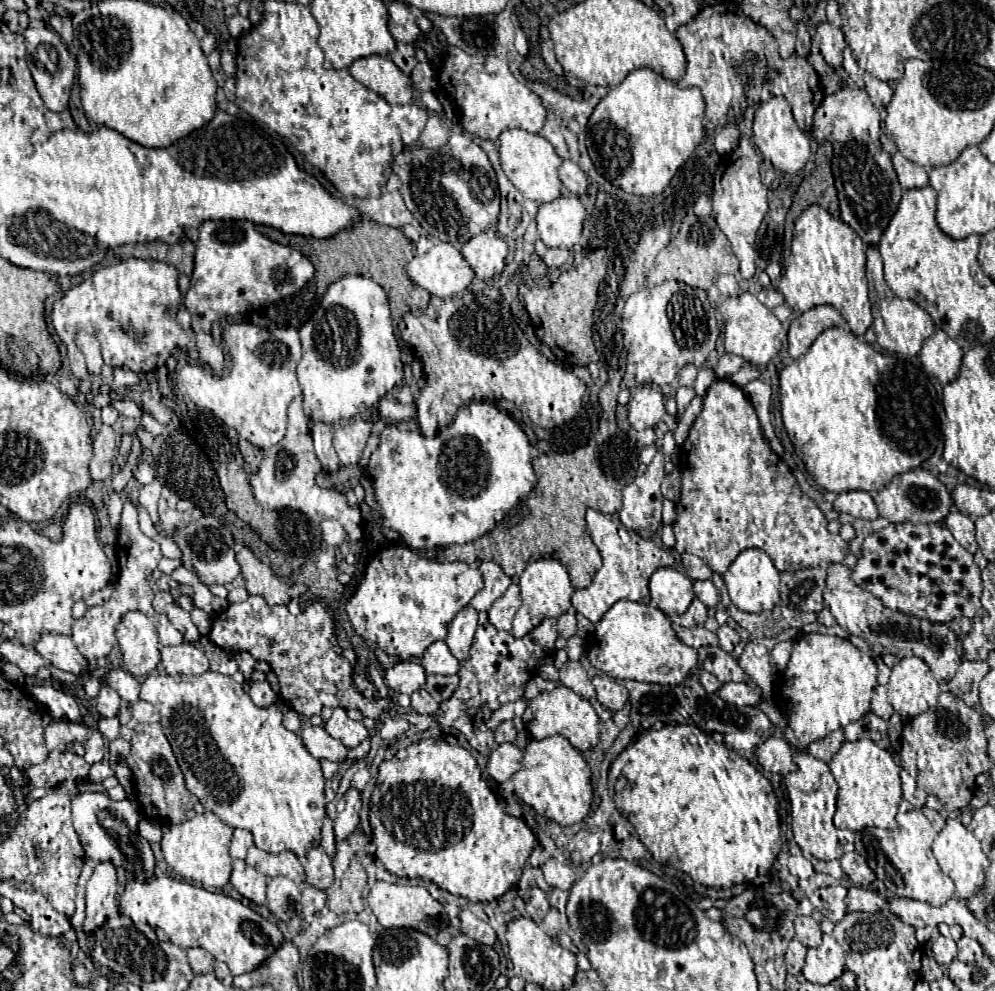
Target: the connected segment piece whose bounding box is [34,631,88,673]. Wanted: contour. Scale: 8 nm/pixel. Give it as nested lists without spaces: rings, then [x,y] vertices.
[[[44,631],[40,639],[34,643],[34,649],[58,669],[64,669],[70,673],[88,671],[88,663],[78,653],[70,635],[52,635]]]

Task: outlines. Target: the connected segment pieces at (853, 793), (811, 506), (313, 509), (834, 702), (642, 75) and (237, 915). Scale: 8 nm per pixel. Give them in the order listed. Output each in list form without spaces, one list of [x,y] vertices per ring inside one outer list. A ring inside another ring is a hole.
[[[870,739],[860,741],[844,741],[840,751],[828,763],[836,783],[838,783],[838,801],[834,825],[838,829],[860,831],[866,827],[882,827],[894,829],[896,809],[902,799],[900,775],[892,755],[886,749],[880,749]]]
[[[716,379],[706,395],[700,415],[696,417],[688,439],[680,447],[680,471],[682,471],[682,495],[676,503],[676,521],[672,525],[676,535],[674,549],[678,553],[692,553],[706,561],[706,565],[724,575],[730,563],[744,549],[762,549],[772,559],[778,571],[798,571],[808,567],[828,567],[832,563],[844,563],[850,553],[848,543],[826,529],[828,521],[818,505],[802,493],[791,469],[780,463],[780,458],[768,445],[760,421],[752,403],[742,389],[726,379]]]
[[[296,397],[288,405],[288,431],[280,443],[270,447],[264,453],[264,459],[260,463],[260,469],[250,475],[250,485],[254,491],[256,501],[266,507],[266,509],[296,509],[308,515],[310,521],[322,523],[324,519],[332,517],[340,521],[348,533],[350,539],[360,539],[362,537],[362,517],[358,507],[350,507],[346,497],[336,491],[336,489],[326,489],[316,483],[318,471],[324,467],[320,465],[314,447],[312,447],[312,437],[308,431],[308,419],[302,411],[302,397]]]
[[[804,633],[792,649],[790,663],[782,677],[782,691],[788,697],[786,739],[794,747],[806,747],[828,733],[858,721],[870,711],[876,683],[876,663],[868,653],[846,639],[822,633]]]
[[[652,69],[632,71],[618,87],[614,87],[594,109],[588,121],[588,153],[594,167],[612,185],[632,195],[652,197],[662,193],[676,171],[694,155],[696,147],[704,141],[704,97],[698,87],[680,89],[676,83],[664,79]]]
[[[166,875],[148,881],[128,881],[126,889],[118,895],[118,905],[135,925],[147,923],[150,927],[162,929],[174,945],[184,949],[206,949],[214,955],[214,959],[224,961],[232,975],[256,969],[282,943],[280,929],[250,907],[244,907],[240,901],[222,893],[210,893],[198,885],[170,879]]]

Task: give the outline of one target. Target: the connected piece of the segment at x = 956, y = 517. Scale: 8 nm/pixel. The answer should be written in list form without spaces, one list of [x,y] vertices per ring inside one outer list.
[[[956,507],[950,509],[948,517],[944,519],[946,521],[946,527],[948,531],[954,535],[954,539],[968,551],[968,553],[976,553],[978,549],[978,543],[976,543],[976,537],[974,537],[974,521],[960,513]]]

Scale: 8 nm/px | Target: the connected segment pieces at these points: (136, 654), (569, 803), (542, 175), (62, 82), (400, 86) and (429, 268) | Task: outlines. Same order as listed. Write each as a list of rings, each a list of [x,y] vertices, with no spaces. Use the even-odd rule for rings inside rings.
[[[128,611],[116,625],[116,639],[122,649],[122,659],[134,677],[142,677],[158,667],[158,633],[152,619],[140,611]]]
[[[552,735],[542,741],[530,741],[524,751],[524,767],[512,777],[514,793],[528,803],[538,815],[544,815],[560,825],[580,823],[592,805],[590,767],[582,753],[574,749],[562,735]]]
[[[508,129],[500,133],[498,143],[500,143],[502,171],[526,199],[532,199],[536,203],[548,203],[560,195],[560,187],[562,187],[558,179],[560,157],[544,137],[528,133],[524,129]]]
[[[28,27],[24,29],[24,39],[26,39],[26,47],[28,47],[28,67],[32,71],[34,83],[38,87],[38,93],[44,101],[44,105],[50,111],[64,111],[68,107],[68,97],[70,97],[70,89],[74,83],[74,73],[76,73],[76,59],[68,53],[62,37],[50,29],[50,27]]]
[[[364,57],[350,65],[350,75],[364,87],[376,91],[390,105],[406,105],[412,101],[412,81],[404,75],[390,57]]]
[[[436,241],[428,253],[416,255],[408,263],[408,275],[430,295],[450,297],[464,293],[474,281],[476,271],[468,267],[468,261],[460,255],[460,249],[450,243]]]

